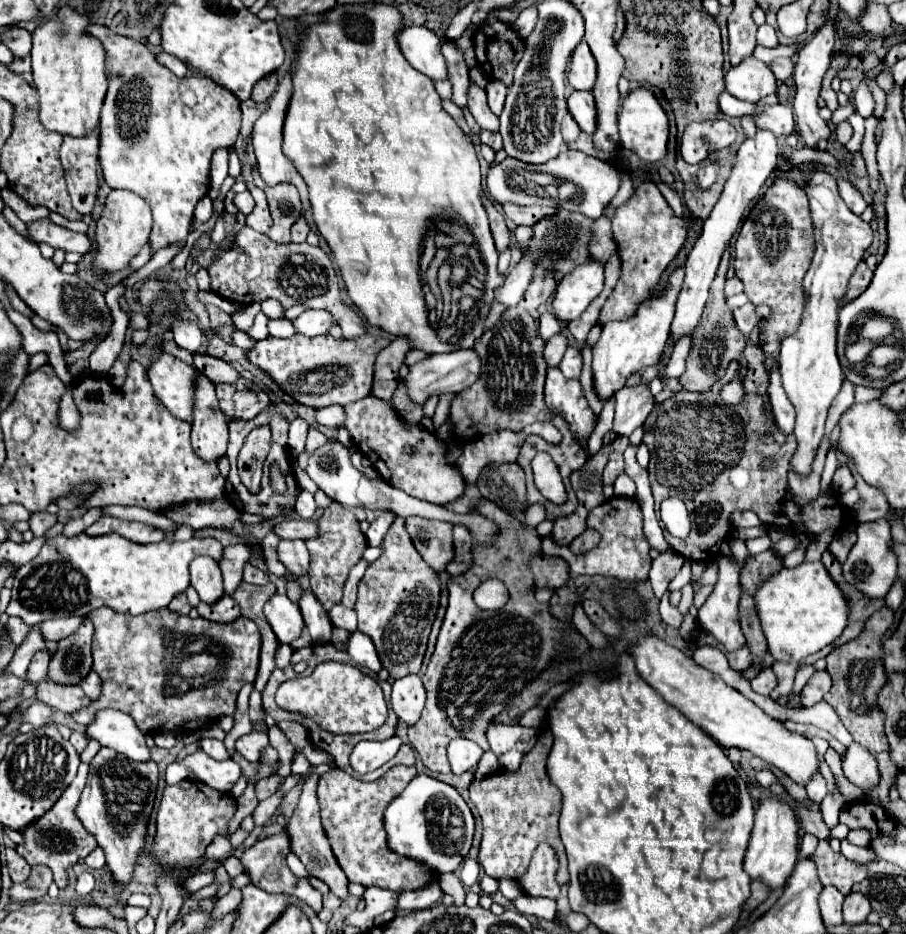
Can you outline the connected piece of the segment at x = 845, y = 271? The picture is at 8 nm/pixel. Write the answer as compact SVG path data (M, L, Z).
M813 171L811 179L805 185L811 215L813 215L813 227L815 227L815 257L813 263L803 279L807 305L801 319L801 327L791 337L781 339L779 349L779 369L783 377L783 387L795 405L797 421L795 421L795 437L797 437L797 453L791 459L791 465L799 473L809 473L811 461L815 455L815 449L819 447L823 439L825 429L825 417L831 401L841 389L843 383L843 371L839 367L839 359L835 353L835 331L837 331L837 311L839 311L839 299L845 295L847 281L855 269L855 265L865 257L865 251L869 249L873 241L873 231L869 223L865 223L861 217L857 217L845 201L839 197L835 179L823 171Z

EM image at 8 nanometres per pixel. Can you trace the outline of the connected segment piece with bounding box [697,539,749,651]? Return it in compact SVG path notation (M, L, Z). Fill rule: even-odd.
M735 539L729 543L731 545L731 553L735 557L735 561L729 561L727 557L719 559L719 581L715 583L715 591L709 595L709 599L703 603L703 607L699 609L699 625L711 633L725 651L737 651L745 645L745 637L741 633L739 627L739 615L737 615L737 603L739 603L739 567L743 567L743 559L747 559L749 551L745 547L745 543L741 539Z

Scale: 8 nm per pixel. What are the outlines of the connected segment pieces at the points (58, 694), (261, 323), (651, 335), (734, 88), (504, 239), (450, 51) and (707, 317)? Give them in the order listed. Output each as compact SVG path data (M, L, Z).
M49 677L35 683L35 699L49 703L63 713L71 713L91 703L79 685L61 685L61 683L51 681Z
M259 313L259 315L255 317L253 327L251 327L247 333L249 333L253 339L261 341L261 339L265 339L265 337L269 335L269 331L267 331L267 323L269 323L269 317L267 317L265 313Z
M679 265L667 279L667 285L659 299L643 301L637 307L635 315L631 315L625 321L605 323L599 341L593 345L593 379L601 399L609 399L615 391L619 391L619 387L625 387L625 381L633 371L641 371L643 367L659 359L669 337L669 325L675 313L675 303L677 303L683 279L685 279L685 265Z
M751 55L725 73L725 89L737 99L755 103L761 97L775 93L777 83L773 71Z
M483 193L483 203L487 207L487 213L489 213L489 223L491 223L491 233L493 233L493 239L495 239L495 247L499 253L503 253L505 249L511 247L511 231L507 229L505 221L503 221L503 215L493 207L493 203L489 201L489 197Z
M443 39L443 55L449 69L449 81L453 85L453 103L459 107L467 105L467 87L469 87L469 67L463 59L463 51L455 41Z
M727 245L725 253L721 257L721 265L717 269L715 281L713 281L711 291L709 291L709 299L707 299L707 305L705 305L703 317L699 321L699 327L695 329L695 335L693 335L693 345L691 345L691 351L689 351L689 357L687 357L687 369L679 377L683 389L687 389L687 391L699 391L701 393L701 391L711 389L713 383L719 381L725 375L725 369L727 369L729 361L731 359L737 359L737 361L741 359L741 351L745 347L745 337L735 327L733 315L727 309L725 295L723 295L723 285L725 285L725 279L727 279L729 259L731 259L731 251L729 251L729 245Z

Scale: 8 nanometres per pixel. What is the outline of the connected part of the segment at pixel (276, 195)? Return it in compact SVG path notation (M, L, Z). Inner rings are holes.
M261 185L261 189L267 193L269 211L273 217L273 227L267 235L275 243L289 243L289 229L301 211L297 189L291 185L279 185L279 187L273 187L271 191L267 191L267 187Z

